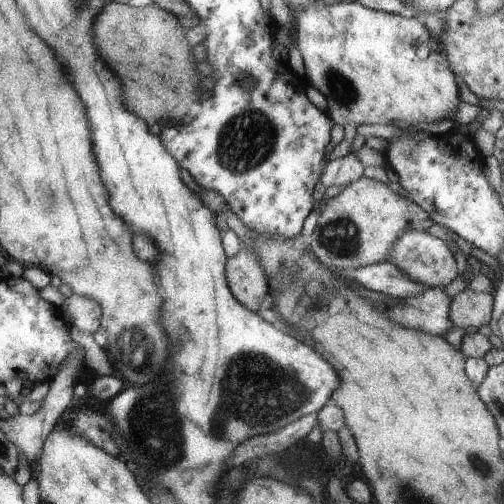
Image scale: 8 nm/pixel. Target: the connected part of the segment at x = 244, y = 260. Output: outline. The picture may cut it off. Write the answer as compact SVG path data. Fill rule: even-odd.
M244 246L227 259L225 269L230 290L241 305L257 313L268 307L268 279L256 255Z

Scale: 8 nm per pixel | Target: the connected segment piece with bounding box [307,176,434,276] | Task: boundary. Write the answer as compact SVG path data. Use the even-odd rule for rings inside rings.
M362 176L325 203L313 233L307 238L307 243L326 266L346 270L347 275L352 276L352 272L360 267L386 261L393 243L404 229L426 231L432 224L434 222L430 215L404 194L392 191L386 183Z

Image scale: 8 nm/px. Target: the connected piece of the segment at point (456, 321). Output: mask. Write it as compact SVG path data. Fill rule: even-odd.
M465 289L451 298L449 319L453 326L480 328L492 320L494 294Z

